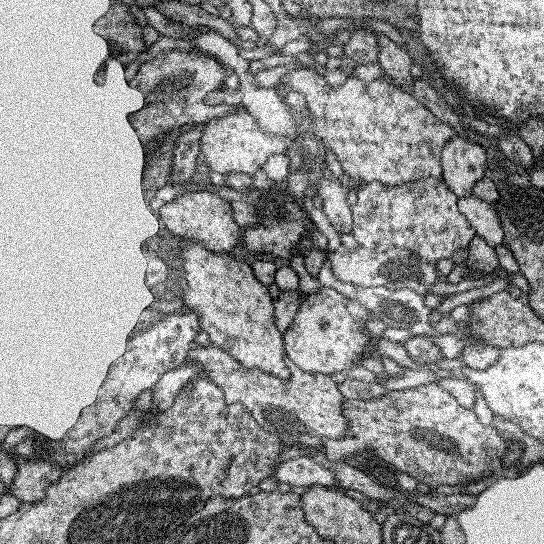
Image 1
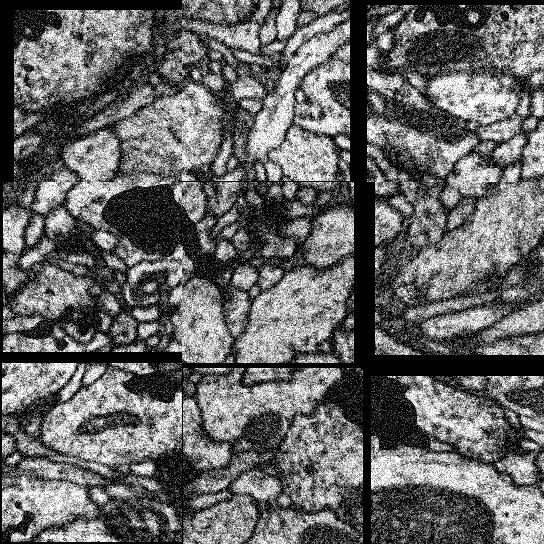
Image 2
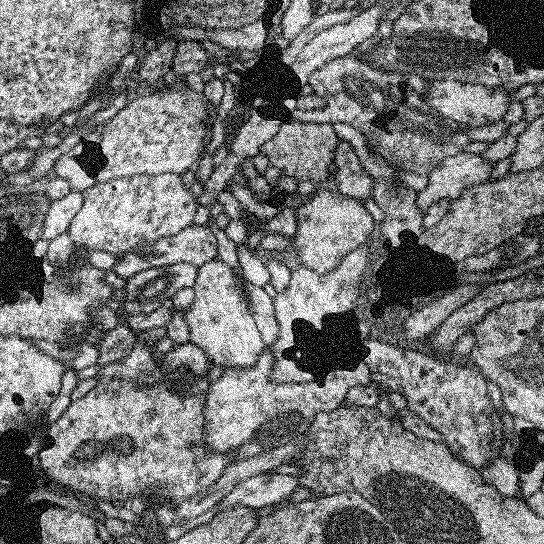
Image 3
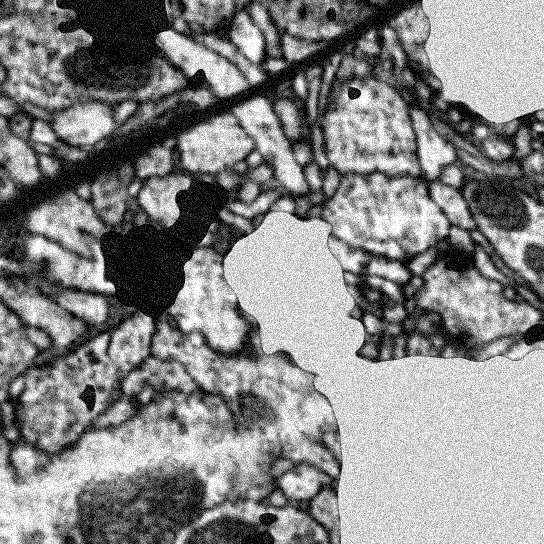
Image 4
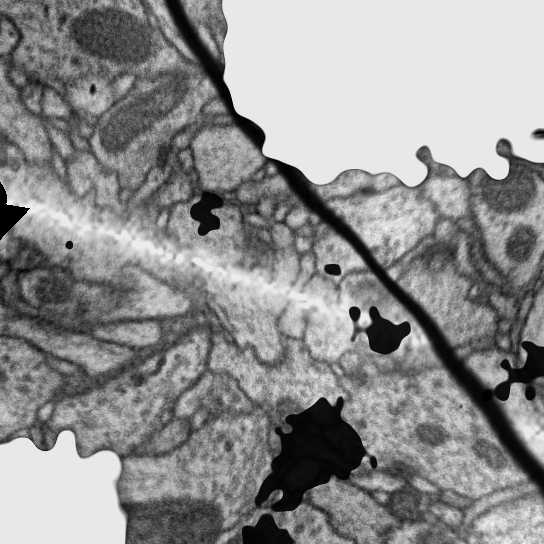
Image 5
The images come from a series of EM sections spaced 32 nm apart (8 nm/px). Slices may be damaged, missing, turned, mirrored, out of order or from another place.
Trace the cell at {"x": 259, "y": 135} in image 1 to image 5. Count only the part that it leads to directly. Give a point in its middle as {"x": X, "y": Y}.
{"x": 224, "y": 157}

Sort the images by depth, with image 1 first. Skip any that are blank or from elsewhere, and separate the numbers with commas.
1, 2, 3, 4, 5

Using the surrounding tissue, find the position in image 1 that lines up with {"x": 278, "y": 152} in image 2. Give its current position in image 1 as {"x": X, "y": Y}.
{"x": 268, "y": 143}

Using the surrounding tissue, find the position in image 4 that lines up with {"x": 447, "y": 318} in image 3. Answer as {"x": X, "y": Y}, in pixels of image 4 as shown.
{"x": 60, "y": 307}

